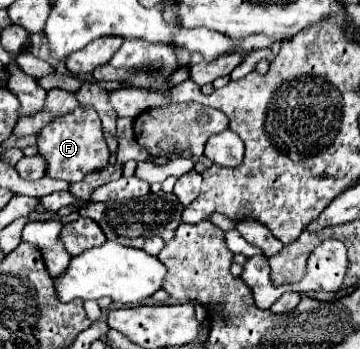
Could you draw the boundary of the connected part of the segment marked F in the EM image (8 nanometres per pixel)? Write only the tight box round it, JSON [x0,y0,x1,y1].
[37,106,109,182]

